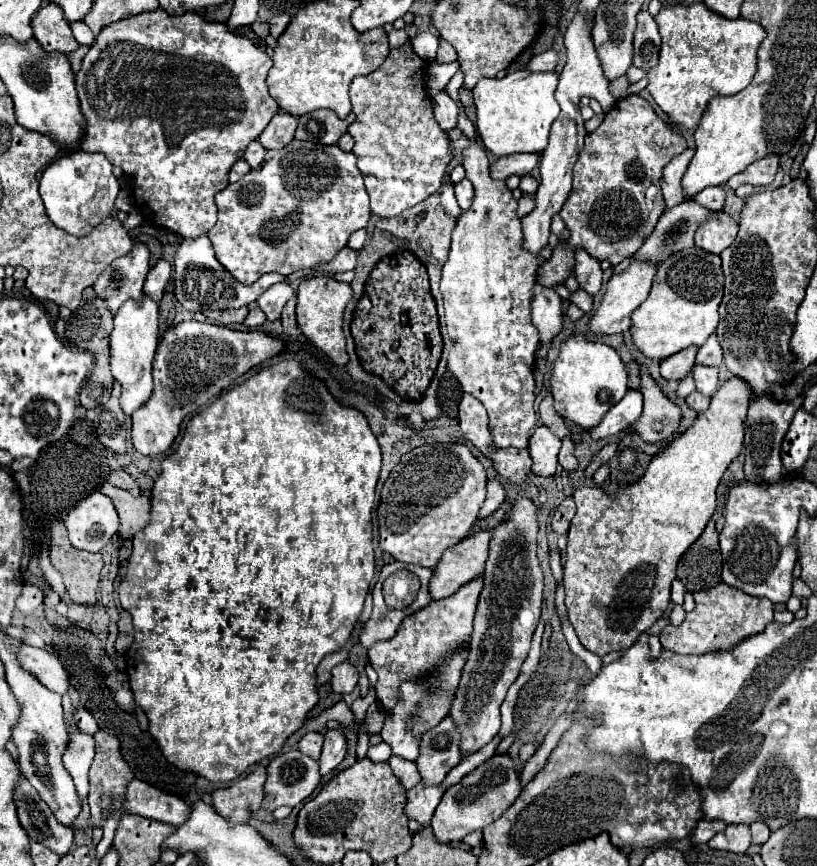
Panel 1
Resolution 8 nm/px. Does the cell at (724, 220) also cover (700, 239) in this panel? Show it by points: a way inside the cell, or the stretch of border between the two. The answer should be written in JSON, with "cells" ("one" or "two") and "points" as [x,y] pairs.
{"cells":"one","points":[[715,228],[703,229],[698,237]]}

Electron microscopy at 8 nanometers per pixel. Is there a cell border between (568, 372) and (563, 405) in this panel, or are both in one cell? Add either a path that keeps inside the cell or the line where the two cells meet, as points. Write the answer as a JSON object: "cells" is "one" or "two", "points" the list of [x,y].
{"cells":"one","points":[[570,389]]}

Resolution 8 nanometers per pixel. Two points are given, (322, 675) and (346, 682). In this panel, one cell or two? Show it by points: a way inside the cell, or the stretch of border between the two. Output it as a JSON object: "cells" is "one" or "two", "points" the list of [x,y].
{"cells":"two","points":[[329,683],[329,681],[331,680],[332,670],[338,664],[341,664],[342,662],[345,662],[348,659]]}

